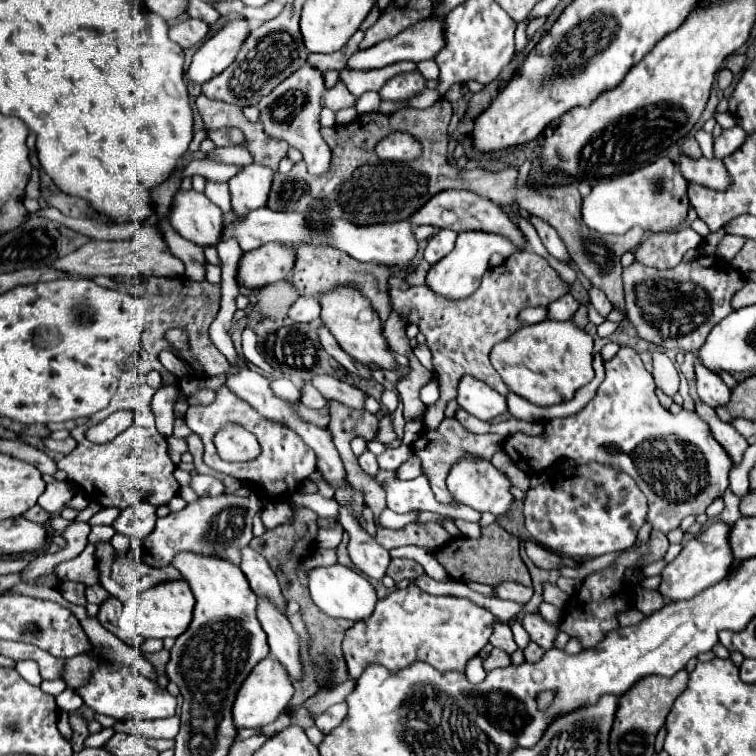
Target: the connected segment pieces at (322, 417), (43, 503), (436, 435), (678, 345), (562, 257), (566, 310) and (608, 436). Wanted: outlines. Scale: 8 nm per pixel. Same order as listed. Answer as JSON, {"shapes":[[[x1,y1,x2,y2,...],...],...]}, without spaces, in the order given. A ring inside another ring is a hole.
{"shapes":[[[300,401,296,403,295,411,300,419,322,428,327,427,331,419,327,408,323,408,321,410,309,409]],[[55,482,55,484,47,484,47,490,39,496,37,504,43,510,47,510,49,514,57,514,71,500,71,496,73,496,73,492,67,482]],[[445,418,439,424,437,430,423,430,423,434,411,444,411,448,413,448,413,452,421,460,421,470,427,476,429,484,431,484,431,490,435,494,435,500,439,500,441,504,459,504,459,502,455,502,455,498,449,494,449,490,445,486,445,478,447,478,447,472,449,472,451,464,459,456,463,456,465,452,471,452,473,456,491,458,501,448,501,442,503,440,505,438,503,436,497,436,497,434,471,434,455,418]],[[699,256,693,262,681,262,671,270,641,266,637,260,631,268,623,268,625,308,637,334,665,350,695,352,703,346,711,328,733,312,731,298,745,280,715,256],[737,276,737,284,735,284]],[[531,216,531,224,537,228,537,234,539,234,543,246,547,248,547,252,553,258,557,258,563,264,573,264,573,260,567,256,567,248,563,244,563,240,559,238,559,234,555,232,555,228,551,228,547,222,543,222,543,220,535,218,535,216]],[[565,294,549,306,549,316,551,320,569,320,577,312,577,308,579,302,573,298,573,294]],[[621,346,619,352,605,362,605,380,599,386,595,398,579,414,545,422,543,432,537,436,517,432,503,442,503,452,525,474,547,470,547,466,553,466,557,460,563,458,573,460,575,464,597,462,615,470,625,470,649,500,647,522,653,530,659,530,663,534,679,528,681,520,689,514,705,514,705,508,725,492,729,484,727,474,731,468,731,458,711,436,707,422,703,422,695,410,681,410,679,414,671,414,659,404,653,376,645,370,639,354,629,346]]]}

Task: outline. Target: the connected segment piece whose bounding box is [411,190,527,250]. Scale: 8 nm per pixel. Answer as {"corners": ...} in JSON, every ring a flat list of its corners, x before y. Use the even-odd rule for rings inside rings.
{"corners":[[445,190,445,192,439,192,419,212,415,212,411,222,419,224,419,226,421,224,431,224,431,226,437,226,437,228,449,228,453,232,469,232,469,230,495,232,495,234,507,236,507,240,511,240,517,250,523,250,527,246,525,234,517,228,517,224,513,224,507,218,507,214,497,204,493,204,487,198,481,198,481,196,473,194,473,192,467,192,467,190]]}

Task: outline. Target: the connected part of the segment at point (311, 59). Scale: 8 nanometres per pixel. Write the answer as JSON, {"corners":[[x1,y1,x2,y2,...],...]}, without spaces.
{"corners":[[357,30,339,52,331,52,331,54,309,54,307,56,307,62,311,66,323,70,323,72,325,70,343,70,345,64,347,64,347,60,349,60,349,56,359,50,361,40,363,40,363,32]]}

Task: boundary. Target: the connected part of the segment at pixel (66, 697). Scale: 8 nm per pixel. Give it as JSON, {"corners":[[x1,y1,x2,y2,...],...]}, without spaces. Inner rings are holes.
{"corners":[[65,688,57,698,57,706,65,712,71,712,71,710,79,710,83,706,83,700,77,696,77,692,73,688]]}

